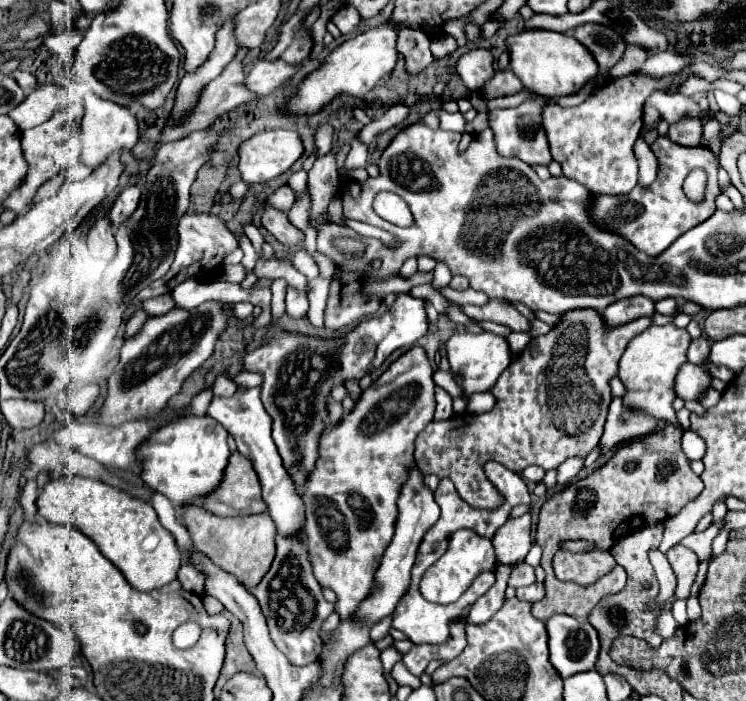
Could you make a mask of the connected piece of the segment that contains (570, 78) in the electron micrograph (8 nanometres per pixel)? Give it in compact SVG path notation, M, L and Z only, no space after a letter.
M522 30L518 34L508 36L506 46L510 52L510 70L520 78L526 90L546 98L574 94L584 86L588 78L598 74L598 64L592 58L592 54L572 36L560 34L560 32Z

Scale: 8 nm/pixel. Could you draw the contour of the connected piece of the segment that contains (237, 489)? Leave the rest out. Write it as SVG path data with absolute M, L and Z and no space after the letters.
M232 452L224 478L200 500L200 506L216 516L246 516L264 512L266 504L260 496L260 482L252 464L248 464L248 460L244 460L238 452Z

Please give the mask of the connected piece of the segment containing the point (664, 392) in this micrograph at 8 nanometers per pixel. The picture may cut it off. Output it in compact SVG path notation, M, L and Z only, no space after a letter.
M666 324L666 326L646 328L628 344L618 364L618 378L626 386L626 394L622 396L626 408L644 412L660 422L672 422L676 418L676 412L672 408L672 402L676 398L674 376L680 364L686 362L686 350L690 340L692 338L684 328Z

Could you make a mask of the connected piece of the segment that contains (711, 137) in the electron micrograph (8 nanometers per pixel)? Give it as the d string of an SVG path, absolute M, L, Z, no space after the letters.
M716 119L707 121L703 126L703 135L711 143L718 140L718 134L720 130L720 124Z

